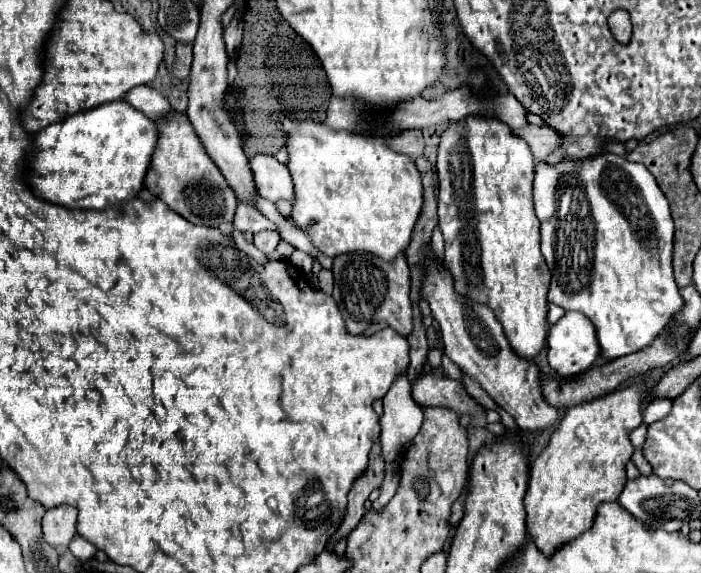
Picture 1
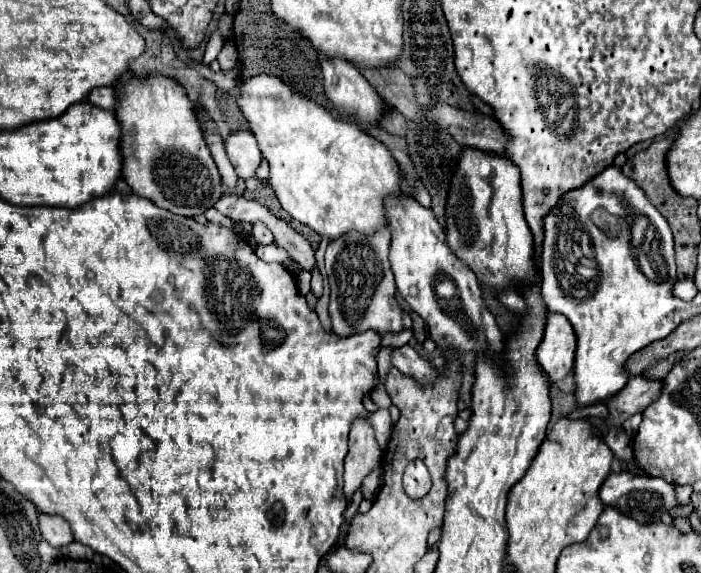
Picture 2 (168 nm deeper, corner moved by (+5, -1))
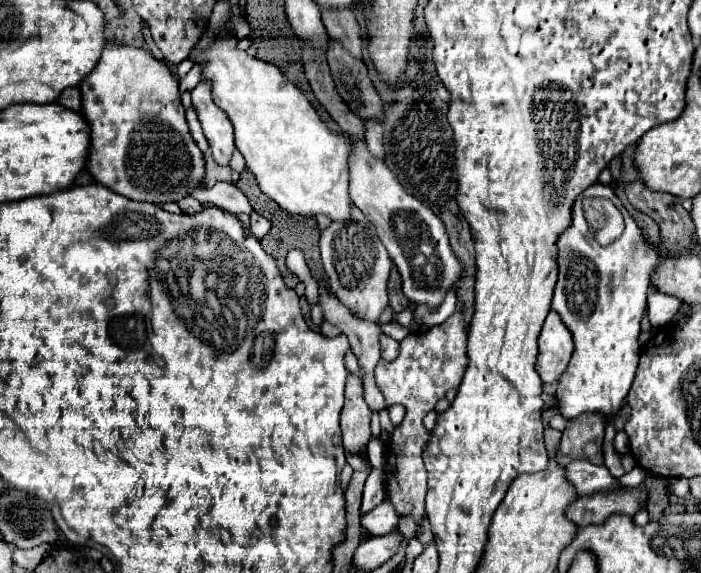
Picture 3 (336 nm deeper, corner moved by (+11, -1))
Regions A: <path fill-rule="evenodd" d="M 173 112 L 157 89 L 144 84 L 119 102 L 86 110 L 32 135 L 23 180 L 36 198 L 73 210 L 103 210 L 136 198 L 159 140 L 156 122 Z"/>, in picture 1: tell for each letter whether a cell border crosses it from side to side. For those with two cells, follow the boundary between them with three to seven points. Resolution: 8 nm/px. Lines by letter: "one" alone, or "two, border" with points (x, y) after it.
A: two, border (121, 100), (140, 110), (155, 122)

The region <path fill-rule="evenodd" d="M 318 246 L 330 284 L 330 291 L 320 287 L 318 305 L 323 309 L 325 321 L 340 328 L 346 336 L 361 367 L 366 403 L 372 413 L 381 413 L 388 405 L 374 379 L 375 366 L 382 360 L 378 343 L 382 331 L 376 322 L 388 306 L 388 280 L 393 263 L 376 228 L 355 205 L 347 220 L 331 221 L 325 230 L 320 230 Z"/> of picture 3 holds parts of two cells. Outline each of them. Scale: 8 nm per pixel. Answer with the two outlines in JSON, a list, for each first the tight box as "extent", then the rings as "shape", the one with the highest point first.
[{"extent":[318,205,393,323],"shape":[[[352,205],[347,220],[331,221],[325,230],[320,230],[318,246],[330,293],[360,319],[373,323],[379,321],[389,302],[388,280],[393,263],[365,214]]]},{"extent":[318,286,388,413],"shape":[[[322,286],[320,287],[320,296],[318,299],[318,305],[323,309],[325,321],[341,329],[343,335],[346,336],[349,342],[351,351],[353,351],[354,356],[358,359],[363,375],[364,398],[370,411],[372,411],[372,413],[381,413],[381,410],[386,409],[388,405],[386,405],[384,396],[382,396],[381,391],[379,391],[379,388],[376,386],[374,369],[375,366],[377,366],[377,363],[379,363],[379,360],[382,360],[378,343],[378,336],[380,336],[382,331],[379,326],[377,326],[377,323],[357,317],[356,314],[352,313],[348,307],[344,306],[336,296],[332,295],[330,291]]]}]

